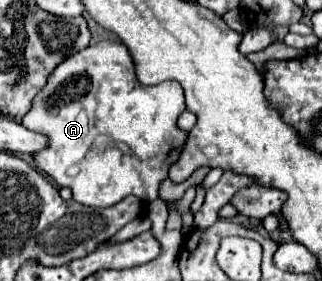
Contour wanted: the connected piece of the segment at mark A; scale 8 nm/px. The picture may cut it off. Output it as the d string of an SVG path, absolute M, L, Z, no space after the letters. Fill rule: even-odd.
M100 41L96 45L88 45L86 49L70 55L50 73L46 87L34 97L32 109L24 115L22 125L26 129L40 131L48 135L48 139L52 139L52 147L46 147L46 151L40 151L34 157L36 167L40 171L48 173L58 183L58 187L68 187L72 191L72 199L82 205L112 207L114 203L122 201L128 195L136 195L138 199L146 203L158 197L158 185L162 179L168 177L168 167L172 165L170 161L182 151L186 143L186 133L176 127L176 119L184 109L186 109L184 95L178 83L168 81L168 83L152 85L152 87L140 85L126 45L120 41ZM92 59L100 59L100 67L110 67L110 75L106 77ZM98 135L106 135L106 137L112 137L114 141L126 143L130 153L124 153L120 149L106 149L106 151L100 151L96 157L88 157L92 143Z

